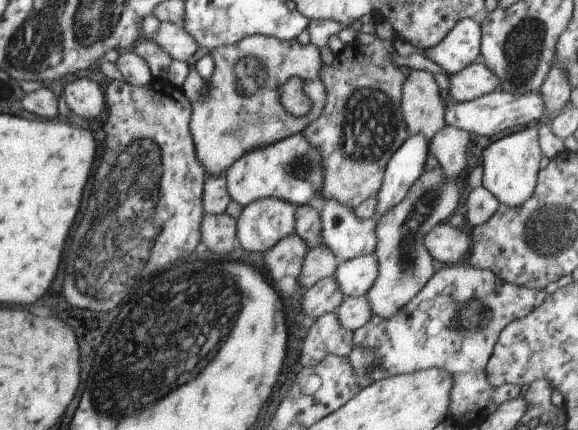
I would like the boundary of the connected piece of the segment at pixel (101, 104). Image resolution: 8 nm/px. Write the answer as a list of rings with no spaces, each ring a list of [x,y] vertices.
[[[88,77],[78,78],[63,90],[68,108],[82,118],[102,119],[106,113],[105,94],[99,85]]]

